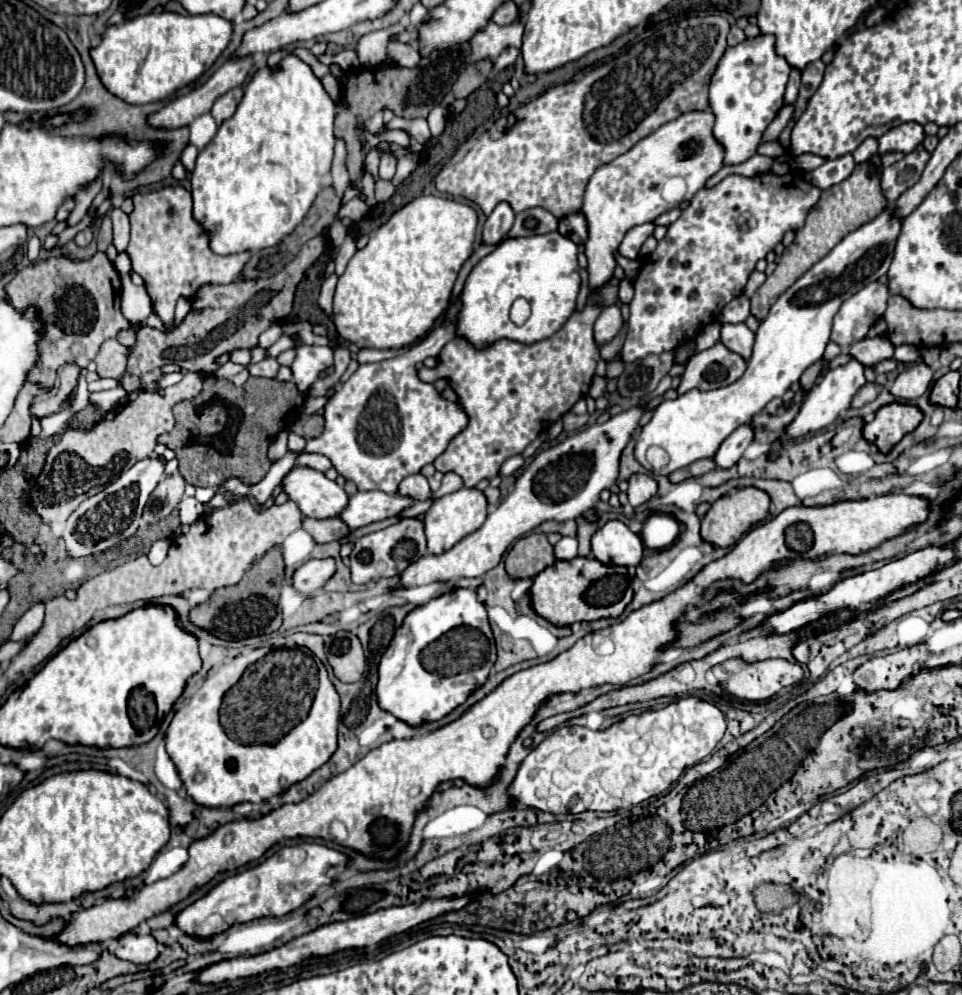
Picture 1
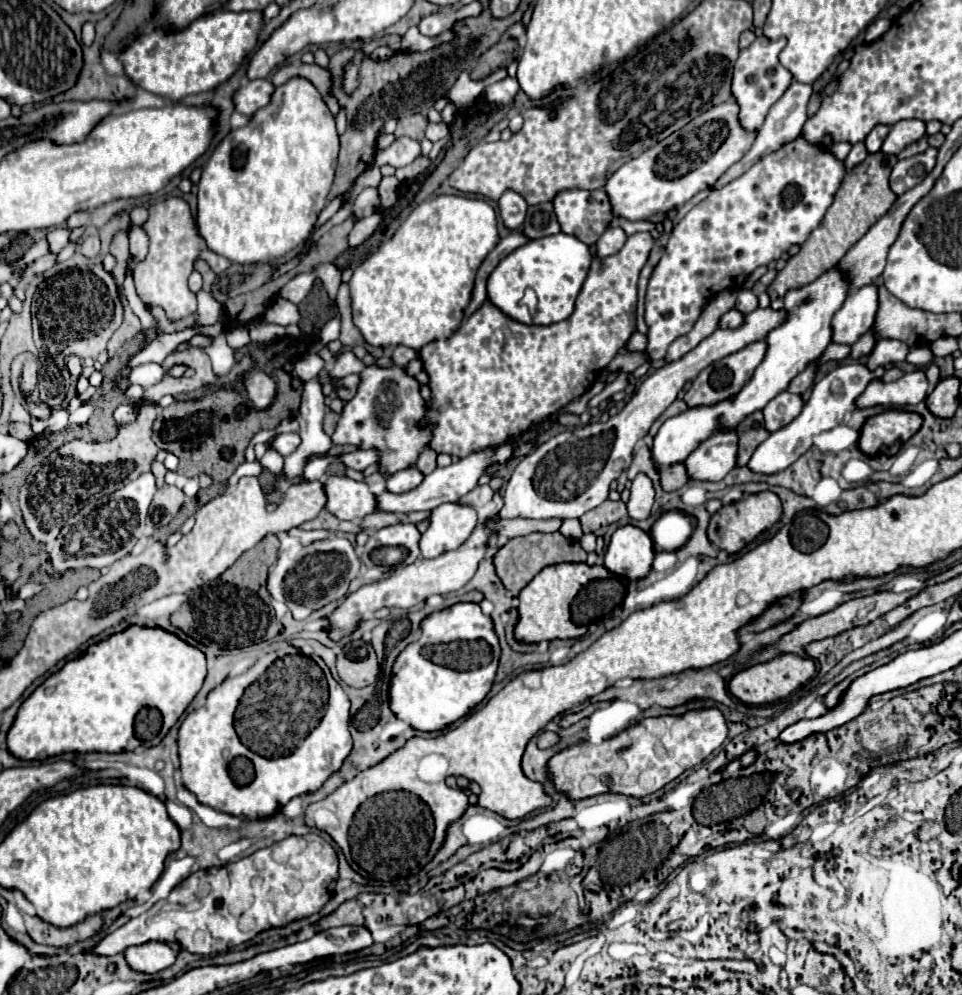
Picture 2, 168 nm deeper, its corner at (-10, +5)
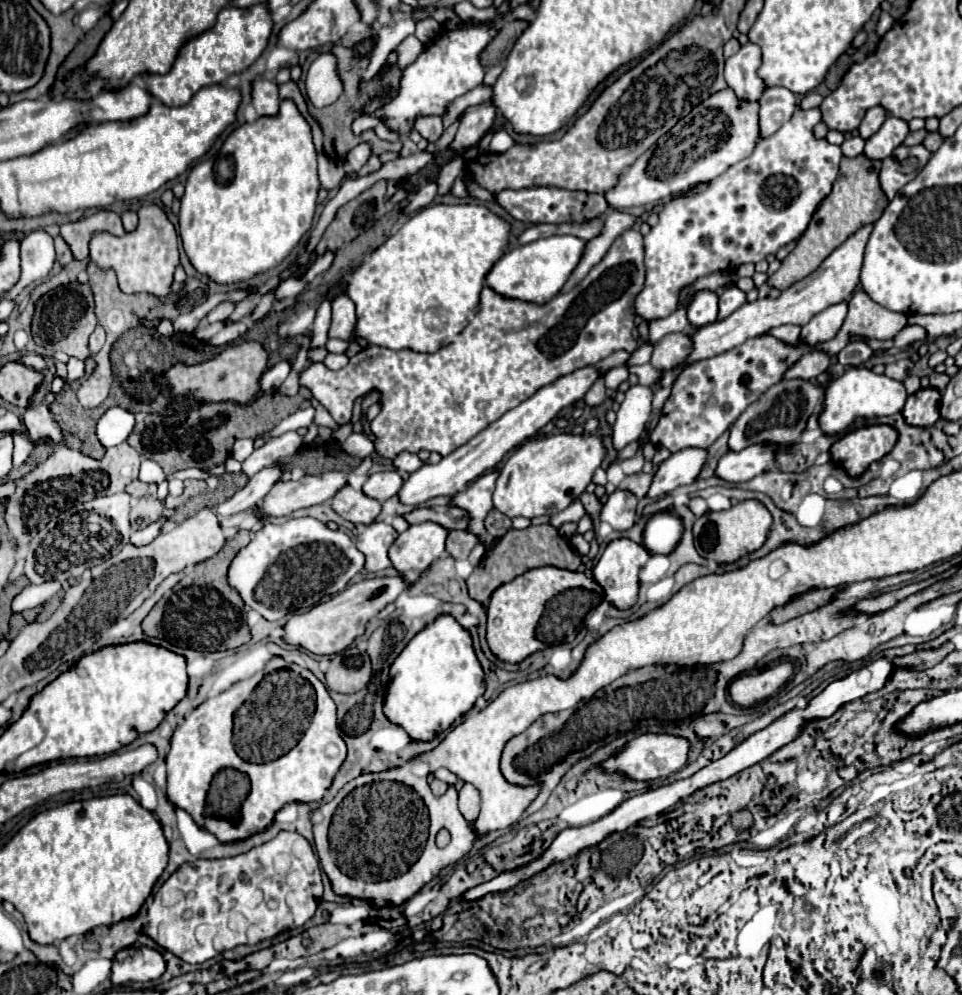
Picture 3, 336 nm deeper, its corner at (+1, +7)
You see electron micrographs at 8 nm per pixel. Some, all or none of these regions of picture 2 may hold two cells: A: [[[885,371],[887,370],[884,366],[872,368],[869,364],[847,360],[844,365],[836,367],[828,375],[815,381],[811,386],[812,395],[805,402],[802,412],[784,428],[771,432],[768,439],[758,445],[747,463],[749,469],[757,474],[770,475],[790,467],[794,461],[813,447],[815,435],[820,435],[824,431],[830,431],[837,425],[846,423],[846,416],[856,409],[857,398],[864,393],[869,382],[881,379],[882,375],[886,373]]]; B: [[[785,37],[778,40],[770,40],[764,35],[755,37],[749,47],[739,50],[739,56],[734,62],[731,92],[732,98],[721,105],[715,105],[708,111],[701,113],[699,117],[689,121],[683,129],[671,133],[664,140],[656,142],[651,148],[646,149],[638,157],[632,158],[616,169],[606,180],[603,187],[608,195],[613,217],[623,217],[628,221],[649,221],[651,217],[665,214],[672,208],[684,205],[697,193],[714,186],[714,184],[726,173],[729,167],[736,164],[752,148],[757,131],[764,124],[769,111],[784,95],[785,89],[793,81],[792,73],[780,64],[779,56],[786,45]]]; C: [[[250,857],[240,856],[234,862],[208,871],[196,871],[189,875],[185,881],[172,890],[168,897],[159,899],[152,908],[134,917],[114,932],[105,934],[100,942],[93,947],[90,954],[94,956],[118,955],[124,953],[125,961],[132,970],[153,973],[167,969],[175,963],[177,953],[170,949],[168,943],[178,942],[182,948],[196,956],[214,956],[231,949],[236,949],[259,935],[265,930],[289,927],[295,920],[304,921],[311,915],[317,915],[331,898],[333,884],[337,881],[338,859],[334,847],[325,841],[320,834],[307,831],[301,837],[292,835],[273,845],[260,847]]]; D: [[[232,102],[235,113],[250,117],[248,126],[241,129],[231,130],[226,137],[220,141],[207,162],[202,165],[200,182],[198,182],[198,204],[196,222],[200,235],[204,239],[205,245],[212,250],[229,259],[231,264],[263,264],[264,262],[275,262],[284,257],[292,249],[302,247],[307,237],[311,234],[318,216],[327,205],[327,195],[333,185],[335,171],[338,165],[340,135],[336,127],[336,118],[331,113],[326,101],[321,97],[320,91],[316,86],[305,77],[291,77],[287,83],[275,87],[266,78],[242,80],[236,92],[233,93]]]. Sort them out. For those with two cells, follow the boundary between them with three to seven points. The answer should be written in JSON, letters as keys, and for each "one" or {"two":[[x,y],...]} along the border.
{"A":"one","B":{"two":[[732,97],[738,106],[737,121],[748,132],[756,133]]},"C":{"two":[[167,944],[162,940],[148,940],[141,944],[129,946],[123,952]]},"D":{"two":[[275,87],[267,103],[249,116]]}}

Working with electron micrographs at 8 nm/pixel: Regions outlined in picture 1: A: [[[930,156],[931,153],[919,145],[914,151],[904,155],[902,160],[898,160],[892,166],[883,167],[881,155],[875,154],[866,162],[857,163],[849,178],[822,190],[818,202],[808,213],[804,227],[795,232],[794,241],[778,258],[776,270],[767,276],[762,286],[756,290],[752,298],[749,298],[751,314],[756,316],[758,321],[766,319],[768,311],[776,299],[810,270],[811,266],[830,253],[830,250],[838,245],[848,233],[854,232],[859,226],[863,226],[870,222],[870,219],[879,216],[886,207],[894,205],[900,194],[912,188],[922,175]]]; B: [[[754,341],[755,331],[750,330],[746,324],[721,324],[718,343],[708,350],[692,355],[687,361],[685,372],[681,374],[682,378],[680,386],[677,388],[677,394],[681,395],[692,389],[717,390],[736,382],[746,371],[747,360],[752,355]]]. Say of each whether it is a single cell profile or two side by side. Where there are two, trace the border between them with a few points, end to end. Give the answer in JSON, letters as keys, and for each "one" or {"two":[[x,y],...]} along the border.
{"A":{"two":[[883,167],[880,177],[880,188],[889,205]]},"B":{"two":[[719,340],[723,345],[739,353],[746,360]]}}

